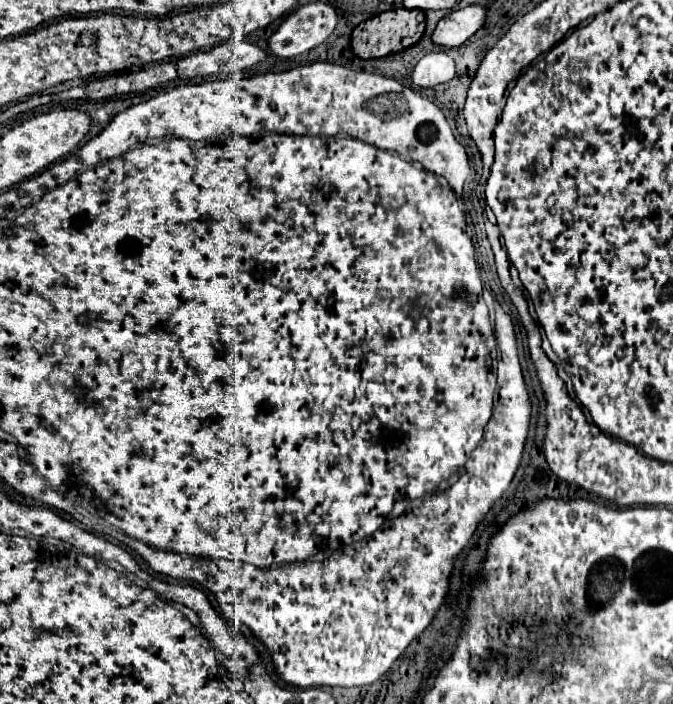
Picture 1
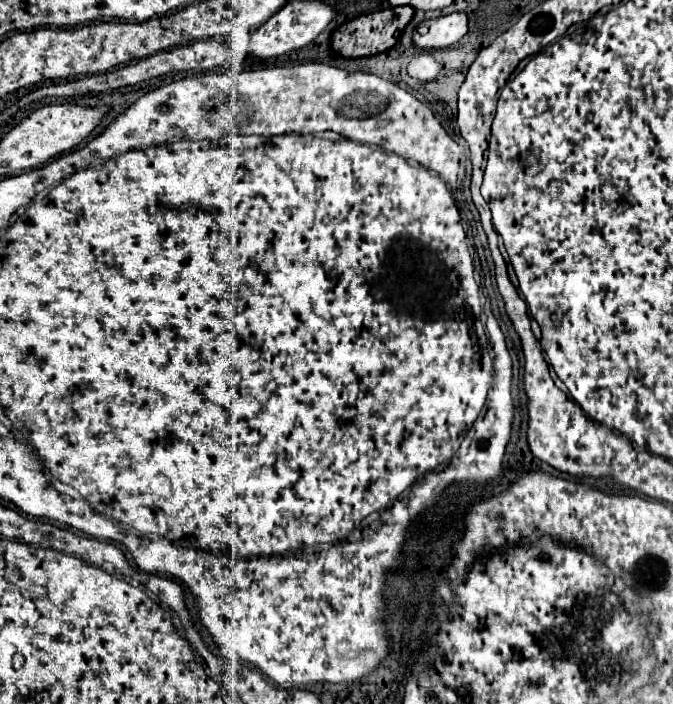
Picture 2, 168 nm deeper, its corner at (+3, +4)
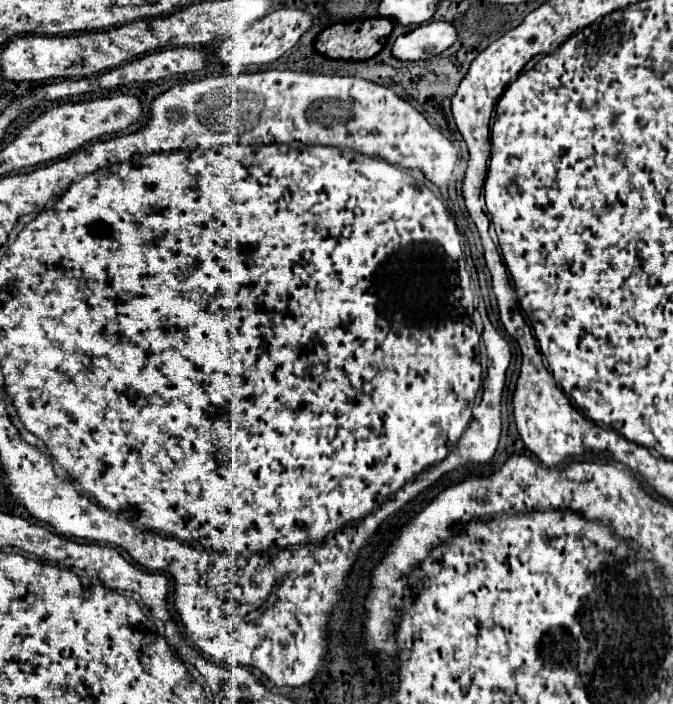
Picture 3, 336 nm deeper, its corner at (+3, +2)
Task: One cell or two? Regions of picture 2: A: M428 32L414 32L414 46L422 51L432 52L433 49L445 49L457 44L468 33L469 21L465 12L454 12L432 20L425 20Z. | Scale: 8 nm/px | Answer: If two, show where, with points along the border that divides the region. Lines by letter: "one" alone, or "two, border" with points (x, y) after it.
A: one

